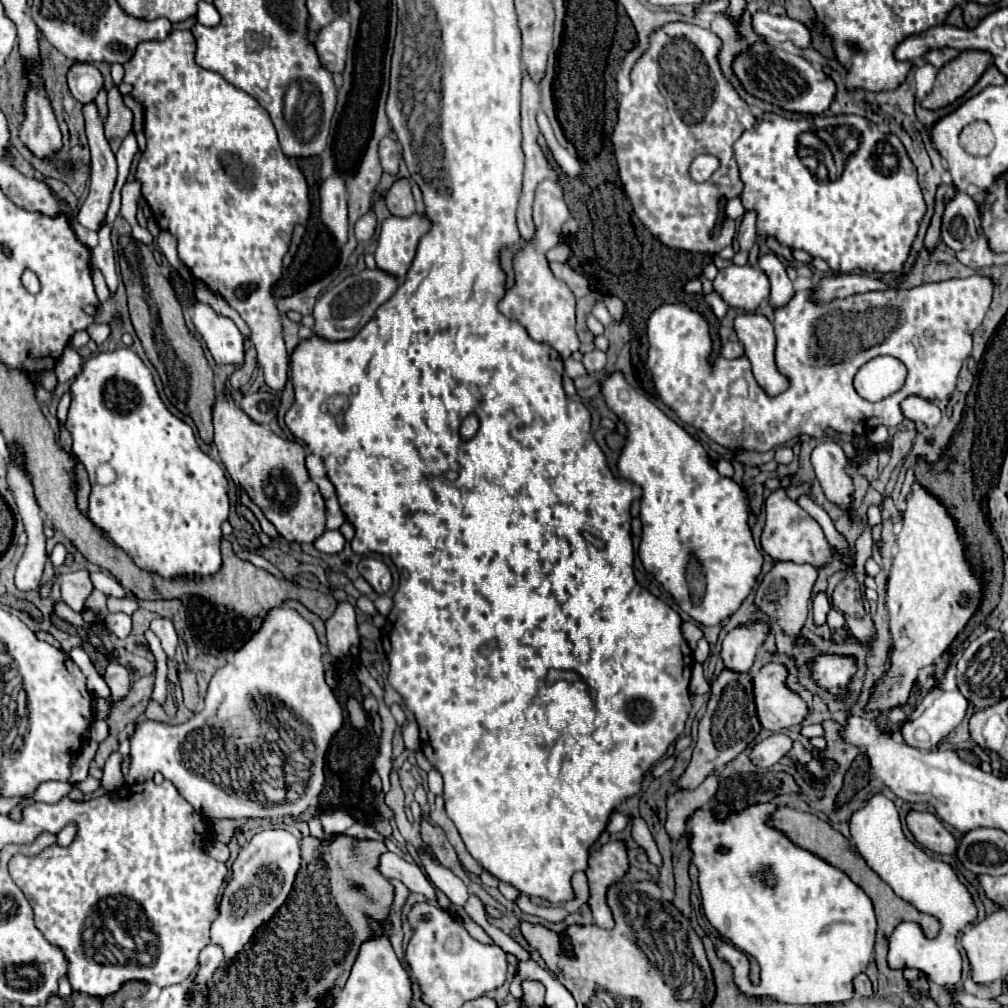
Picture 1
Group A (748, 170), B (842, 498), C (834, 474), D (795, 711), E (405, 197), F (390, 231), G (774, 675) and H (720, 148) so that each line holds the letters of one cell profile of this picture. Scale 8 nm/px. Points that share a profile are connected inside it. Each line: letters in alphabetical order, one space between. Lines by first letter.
A
B C
D G
E
F
H

